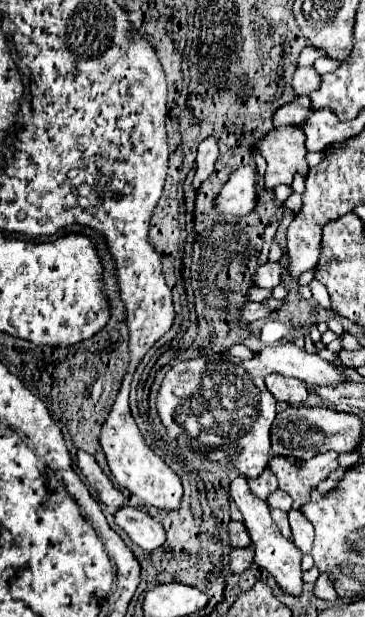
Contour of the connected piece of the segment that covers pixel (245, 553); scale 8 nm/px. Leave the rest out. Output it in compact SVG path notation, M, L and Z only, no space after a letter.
M233 549L229 557L231 557L231 561L229 561L231 573L243 573L253 563L249 549Z

